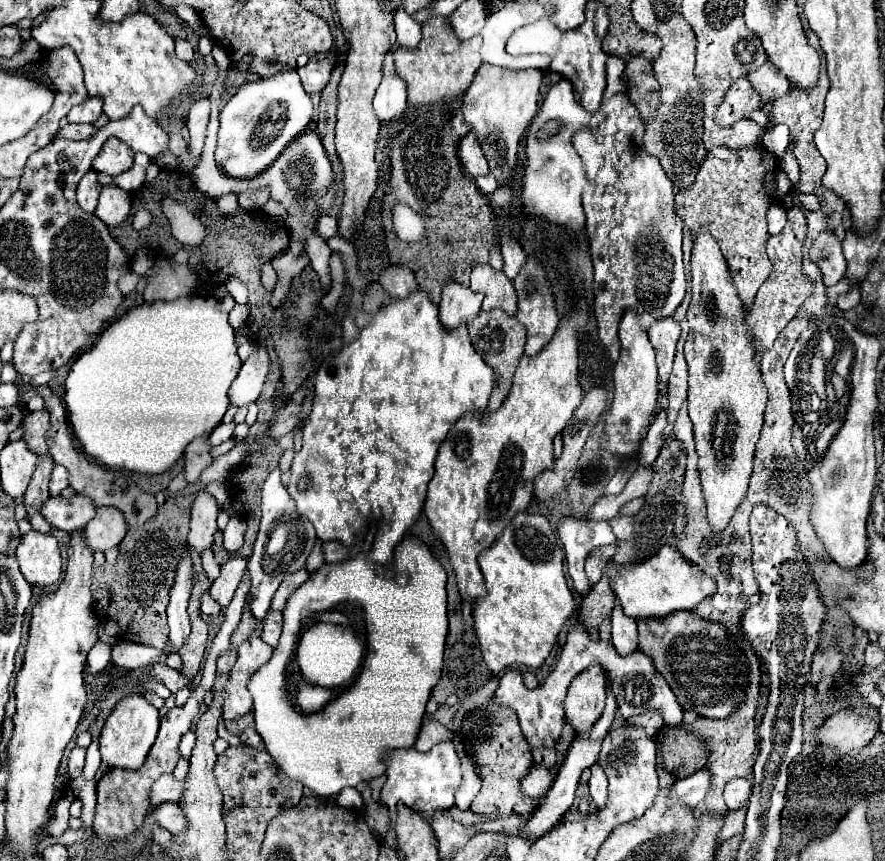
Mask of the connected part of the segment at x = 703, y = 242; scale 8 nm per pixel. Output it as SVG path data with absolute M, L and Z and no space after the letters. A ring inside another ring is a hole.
M699 229L693 239L691 291L693 297L687 309L691 335L685 341L685 359L689 365L687 407L699 453L707 519L715 531L723 531L747 493L753 451L763 427L767 389L761 379L749 327L745 325L745 307L733 289L725 257L721 257L717 241L713 241L707 229Z

